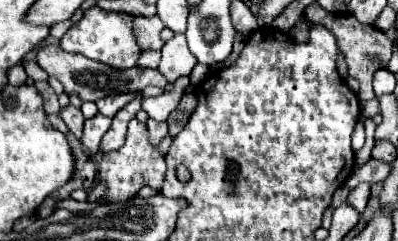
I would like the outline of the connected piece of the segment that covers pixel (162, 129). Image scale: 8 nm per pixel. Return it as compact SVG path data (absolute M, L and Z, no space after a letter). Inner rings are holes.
M148 118L148 128L150 128L150 136L152 136L154 144L158 144L158 142L168 134L166 122L158 122L158 120L154 120L154 118Z

